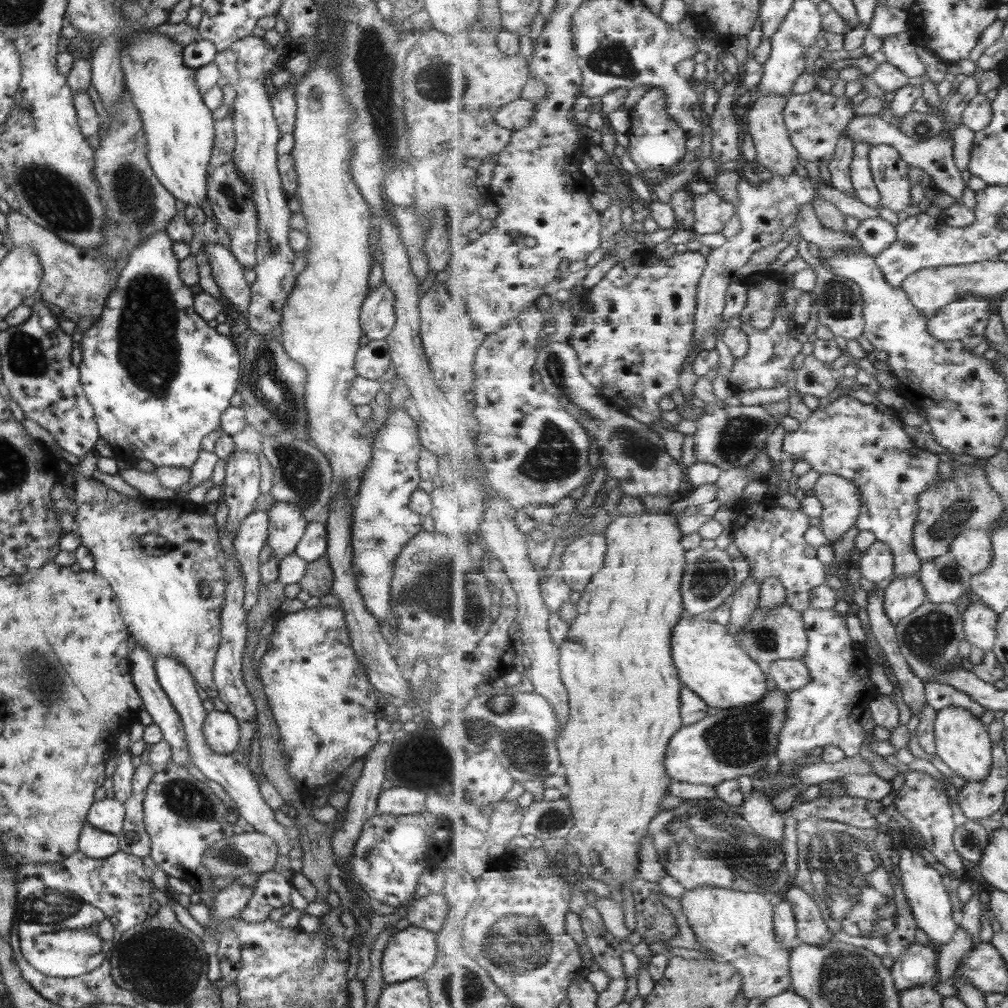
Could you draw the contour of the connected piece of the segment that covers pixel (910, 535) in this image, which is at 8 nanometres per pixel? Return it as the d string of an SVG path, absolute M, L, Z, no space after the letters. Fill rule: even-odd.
M843 395L837 397L824 409L812 411L812 415L800 423L796 431L786 433L783 437L783 449L793 455L795 460L804 460L815 471L824 474L837 474L851 481L860 490L861 516L856 528L870 531L878 541L887 544L893 552L895 578L918 576L923 564L914 546L914 527L918 524L920 495L940 480L939 456L926 449L915 446L907 434L903 420L895 413L885 414L875 404L865 404L859 400Z

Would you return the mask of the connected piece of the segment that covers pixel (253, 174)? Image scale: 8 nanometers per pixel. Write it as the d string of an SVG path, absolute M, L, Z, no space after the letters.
M247 36L233 42L222 52L216 52L215 65L219 75L225 78L227 86L235 92L233 100L233 132L235 146L233 160L241 180L249 186L251 198L256 206L259 229L255 247L255 264L252 269L255 280L250 284L249 306L246 308L247 324L253 335L275 337L279 334L279 319L283 303L293 288L295 279L291 274L291 262L295 260L289 248L287 231L290 229L287 220L291 213L287 208L287 199L281 193L281 184L276 167L275 144L280 132L272 116L269 93L263 86L267 76L280 62L279 53L271 48L262 38Z

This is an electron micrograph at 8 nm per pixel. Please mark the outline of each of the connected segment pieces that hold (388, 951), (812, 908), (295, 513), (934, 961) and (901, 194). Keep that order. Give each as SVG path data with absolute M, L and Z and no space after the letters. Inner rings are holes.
M409 925L393 933L380 960L384 984L419 979L434 963L436 954L435 935L428 930Z
M791 886L784 894L785 899L792 902L798 922L798 938L802 942L811 946L825 946L835 939L823 920L818 901L809 892L797 886Z
M274 501L267 512L267 541L271 550L271 558L278 561L287 554L294 553L305 532L307 522L301 509L293 503Z
M913 941L891 969L899 992L931 984L931 978L939 974L938 950L932 944Z
M889 145L870 148L870 165L875 185L880 192L880 206L899 214L911 206L909 165L900 152Z

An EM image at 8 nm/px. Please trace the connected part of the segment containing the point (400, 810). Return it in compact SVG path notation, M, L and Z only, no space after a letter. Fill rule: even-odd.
M389 788L382 790L376 800L376 811L391 816L419 814L429 808L426 795L412 788Z

